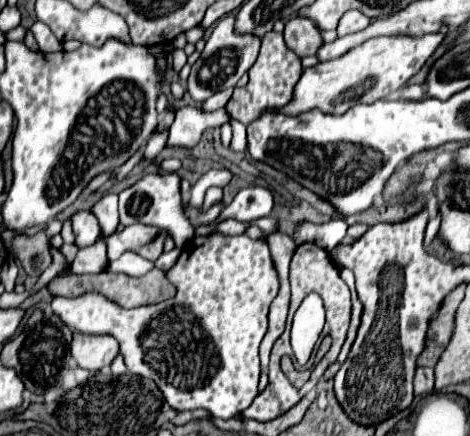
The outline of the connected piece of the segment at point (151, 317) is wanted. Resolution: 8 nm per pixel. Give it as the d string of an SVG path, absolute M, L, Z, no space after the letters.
M194 236L184 246L176 264L166 272L166 278L176 282L176 296L158 304L122 308L100 292L84 292L74 298L54 296L52 310L72 330L88 334L110 332L120 344L128 370L152 378L174 410L206 408L212 416L228 420L246 410L258 392L258 346L266 334L268 308L278 286L268 244L266 240L252 240L248 236Z

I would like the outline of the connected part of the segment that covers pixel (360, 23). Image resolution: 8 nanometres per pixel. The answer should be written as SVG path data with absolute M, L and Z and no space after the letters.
M350 10L342 16L340 24L338 24L338 36L346 36L352 32L360 32L364 28L370 26L370 18L364 16L360 10Z

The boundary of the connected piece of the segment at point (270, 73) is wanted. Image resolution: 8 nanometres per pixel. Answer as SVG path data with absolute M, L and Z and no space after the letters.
M272 30L272 32L264 34L260 56L254 62L254 66L248 70L248 76L250 76L248 84L244 88L236 88L230 102L226 104L230 118L240 120L242 124L250 124L252 120L256 120L256 116L260 116L260 112L264 112L264 108L286 106L292 100L294 86L302 76L302 64L300 64L300 58L286 46L284 36Z

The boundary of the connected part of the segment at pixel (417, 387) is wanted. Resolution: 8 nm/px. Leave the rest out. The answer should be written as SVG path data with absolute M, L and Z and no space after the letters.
M416 368L416 376L414 376L414 392L416 394L428 394L434 388L434 370L432 368Z

